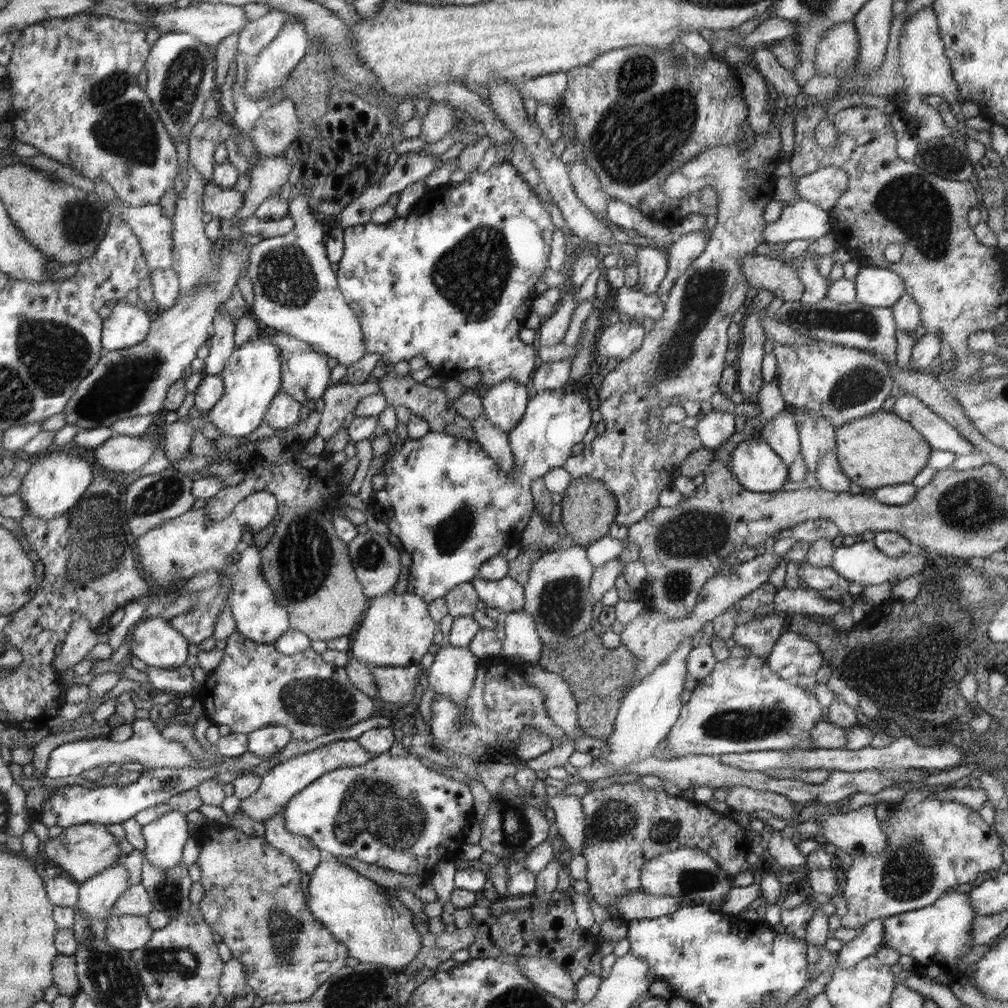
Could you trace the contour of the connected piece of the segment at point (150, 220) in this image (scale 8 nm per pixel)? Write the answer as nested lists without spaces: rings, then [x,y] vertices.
[[[114,198],[111,204],[106,201],[106,208],[110,208],[110,212],[119,215],[123,222],[126,222],[132,232],[136,234],[142,250],[142,256],[146,259],[147,265],[151,270],[171,268],[173,224],[170,218],[164,216],[160,205],[124,207],[122,201]]]

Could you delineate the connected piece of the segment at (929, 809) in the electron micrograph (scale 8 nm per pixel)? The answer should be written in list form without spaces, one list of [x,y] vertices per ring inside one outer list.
[[[926,798],[922,802],[918,802],[915,806],[910,809],[900,809],[902,804],[897,804],[893,806],[890,804],[890,819],[883,825],[881,822],[882,830],[887,834],[887,845],[878,854],[862,854],[860,856],[854,857],[852,862],[852,867],[846,872],[845,885],[843,886],[843,897],[847,901],[847,914],[840,917],[842,928],[856,928],[860,924],[865,924],[869,920],[883,919],[889,916],[901,915],[905,912],[912,912],[913,910],[920,910],[921,908],[926,908],[931,904],[936,903],[946,891],[948,891],[955,884],[964,884],[966,882],[970,883],[974,879],[978,878],[984,872],[988,870],[996,870],[1004,864],[1004,859],[1002,859],[1002,846],[1001,837],[997,833],[995,827],[989,823],[986,823],[982,819],[981,814],[978,811],[964,806],[964,804],[958,804],[956,801],[947,800],[946,802],[940,802],[936,798]]]

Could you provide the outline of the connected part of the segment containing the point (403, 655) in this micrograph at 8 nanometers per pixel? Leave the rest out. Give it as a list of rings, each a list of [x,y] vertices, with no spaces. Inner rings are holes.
[[[408,590],[370,599],[369,610],[362,619],[358,632],[351,636],[350,657],[372,666],[414,666],[432,646],[436,628],[440,626],[428,614],[426,600]]]

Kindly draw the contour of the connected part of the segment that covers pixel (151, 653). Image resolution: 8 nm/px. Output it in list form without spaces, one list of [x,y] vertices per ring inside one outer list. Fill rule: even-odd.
[[[145,617],[128,634],[130,653],[156,668],[180,668],[188,658],[188,639],[161,617]]]

